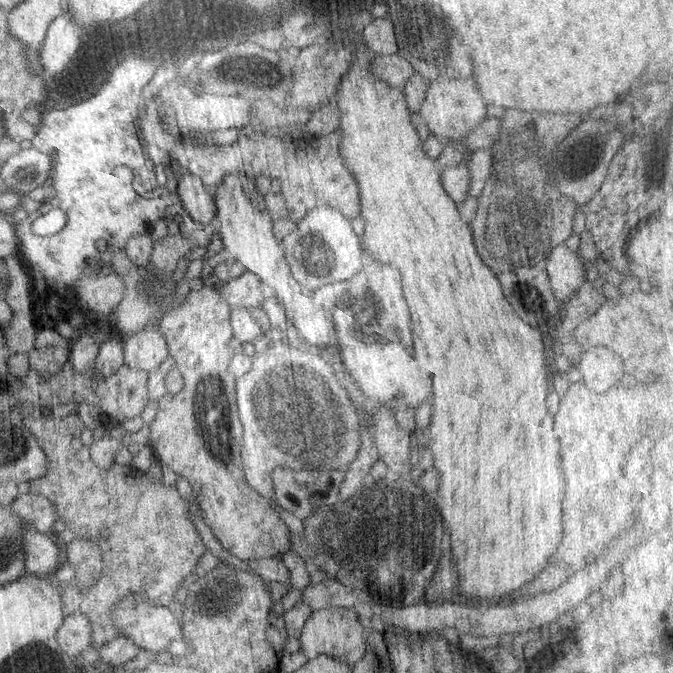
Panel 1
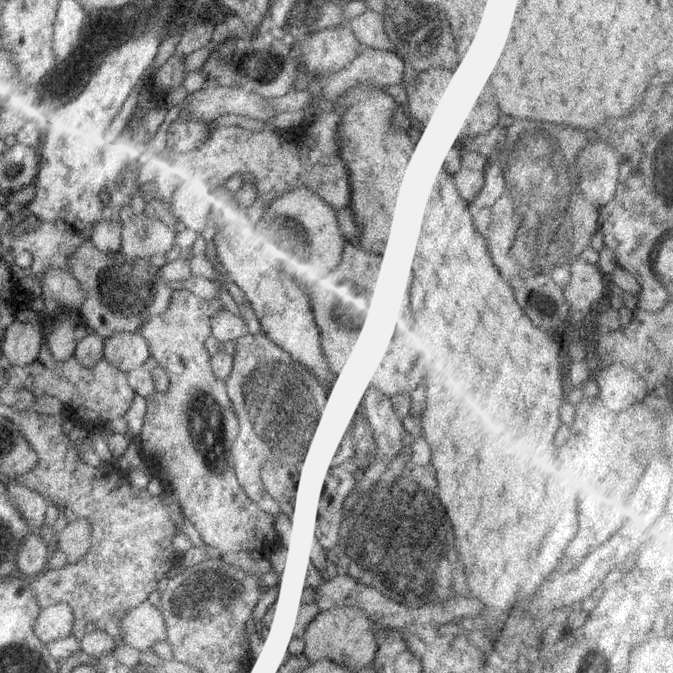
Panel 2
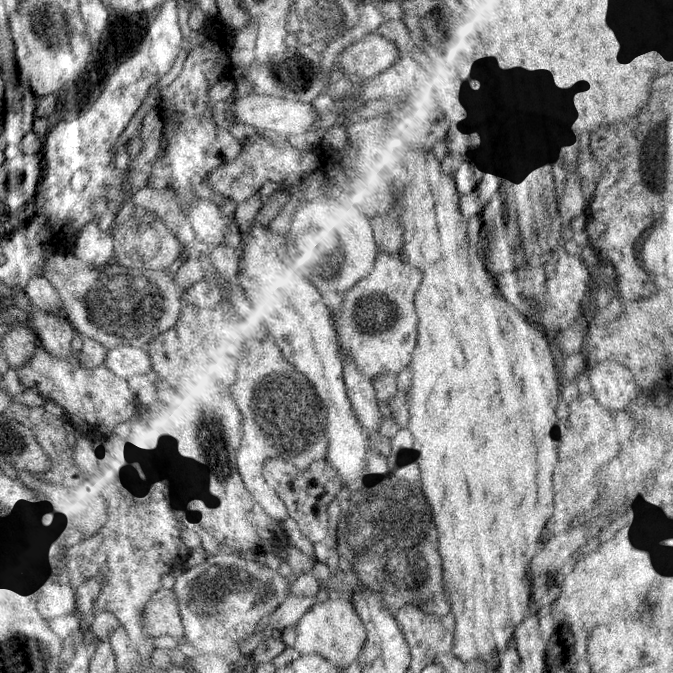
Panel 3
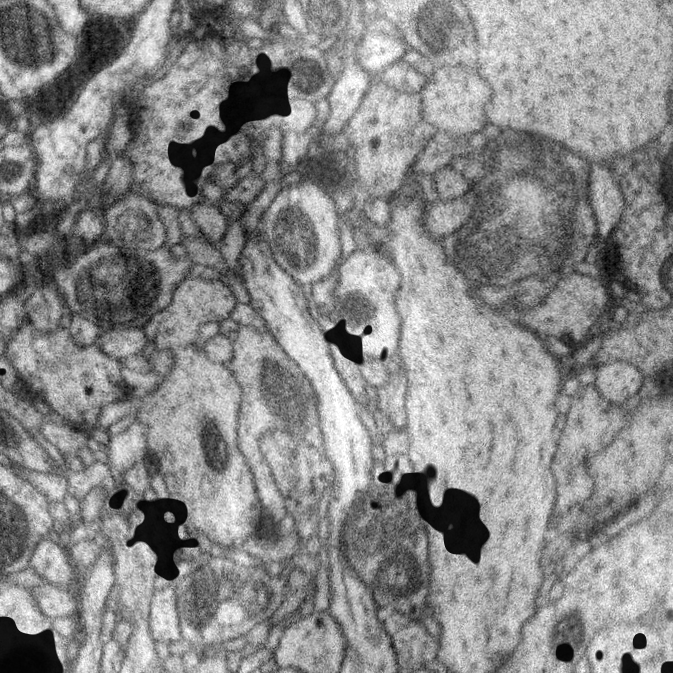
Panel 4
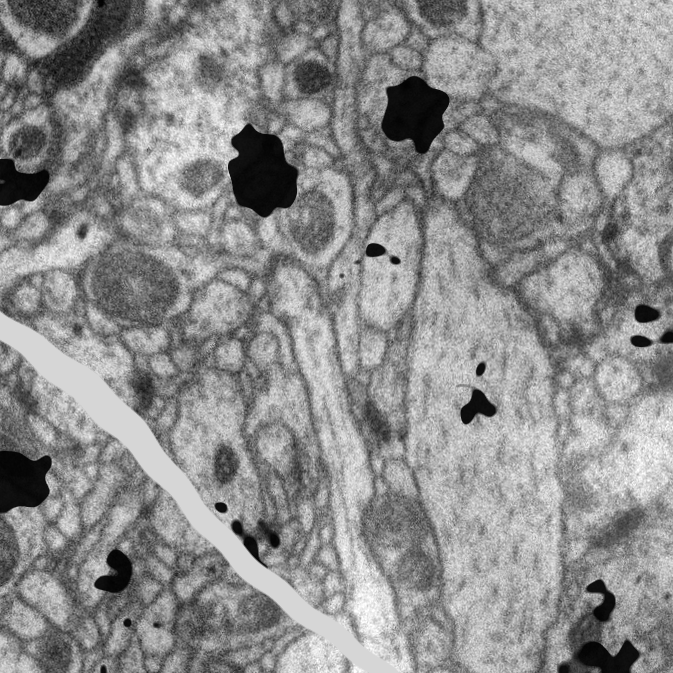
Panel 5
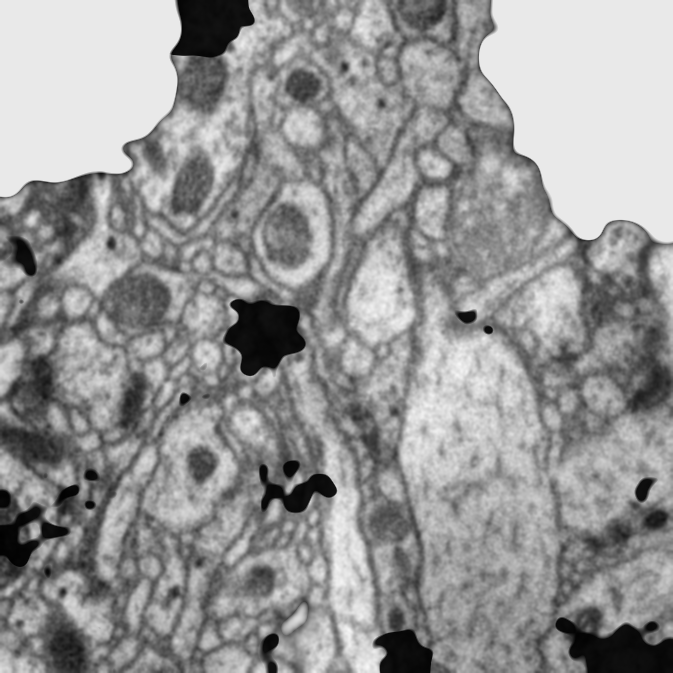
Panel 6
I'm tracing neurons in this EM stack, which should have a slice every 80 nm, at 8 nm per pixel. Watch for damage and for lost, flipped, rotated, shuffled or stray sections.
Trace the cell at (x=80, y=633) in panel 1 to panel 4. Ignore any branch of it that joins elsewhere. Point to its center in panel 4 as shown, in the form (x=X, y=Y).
(x=54, y=601)

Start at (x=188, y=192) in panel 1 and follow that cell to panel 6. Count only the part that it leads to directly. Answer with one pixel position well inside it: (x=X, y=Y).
(x=226, y=259)

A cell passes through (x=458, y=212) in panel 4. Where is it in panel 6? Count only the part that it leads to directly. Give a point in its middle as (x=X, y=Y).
(x=430, y=210)

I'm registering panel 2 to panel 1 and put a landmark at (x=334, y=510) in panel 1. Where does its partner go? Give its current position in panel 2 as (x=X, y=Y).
(x=339, y=510)

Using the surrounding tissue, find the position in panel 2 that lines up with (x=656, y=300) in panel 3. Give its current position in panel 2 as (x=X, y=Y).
(x=672, y=310)

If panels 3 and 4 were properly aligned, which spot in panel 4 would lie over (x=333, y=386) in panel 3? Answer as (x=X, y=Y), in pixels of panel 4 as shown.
(x=331, y=374)

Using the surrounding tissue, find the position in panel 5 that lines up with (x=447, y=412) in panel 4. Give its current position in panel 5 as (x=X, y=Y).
(x=444, y=405)

